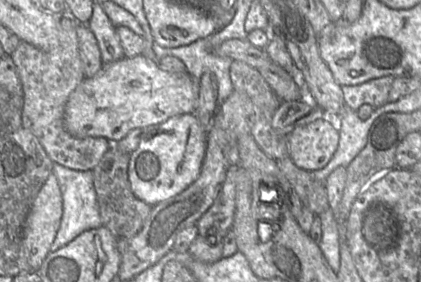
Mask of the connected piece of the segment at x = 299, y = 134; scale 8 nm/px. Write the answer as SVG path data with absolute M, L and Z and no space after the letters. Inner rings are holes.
M327 118L295 128L289 135L289 157L307 171L323 169L339 145L339 131Z

